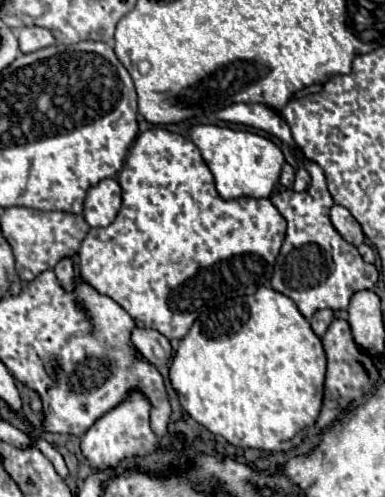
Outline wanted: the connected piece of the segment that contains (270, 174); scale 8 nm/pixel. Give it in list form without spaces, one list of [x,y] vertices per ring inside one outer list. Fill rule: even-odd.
[[[195,125],[191,129],[191,141],[201,151],[203,161],[215,177],[217,193],[225,201],[239,197],[269,197],[273,193],[285,159],[281,149],[271,139],[217,125]]]

